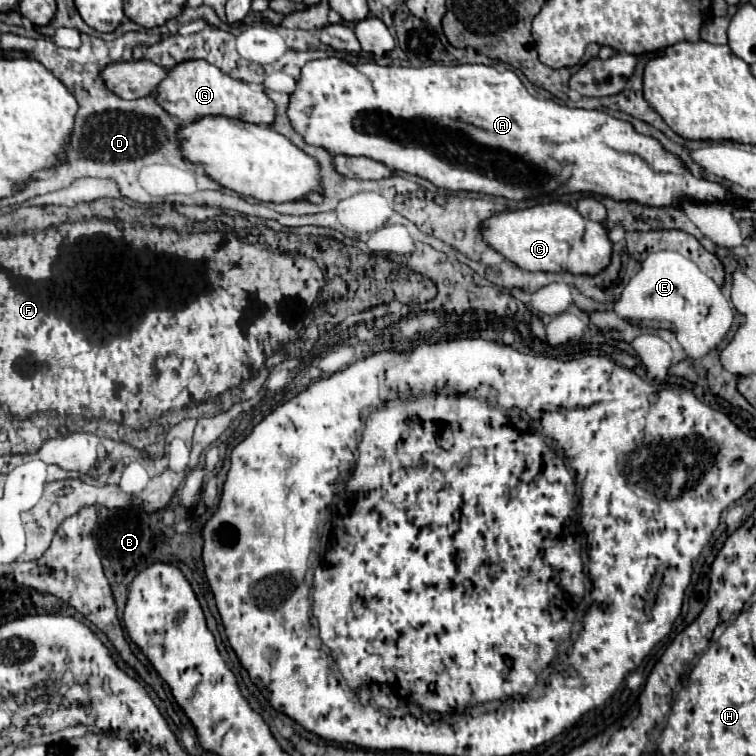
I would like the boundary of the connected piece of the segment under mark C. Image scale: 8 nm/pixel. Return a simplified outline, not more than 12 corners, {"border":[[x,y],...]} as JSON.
{"border":[[561,202],[483,222],[493,250],[529,272],[595,276],[607,228]]}

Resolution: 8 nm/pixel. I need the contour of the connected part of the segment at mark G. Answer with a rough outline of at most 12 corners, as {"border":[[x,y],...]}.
{"border":[[205,60],[167,70],[155,96],[179,126],[227,116],[265,126],[275,102]]}

